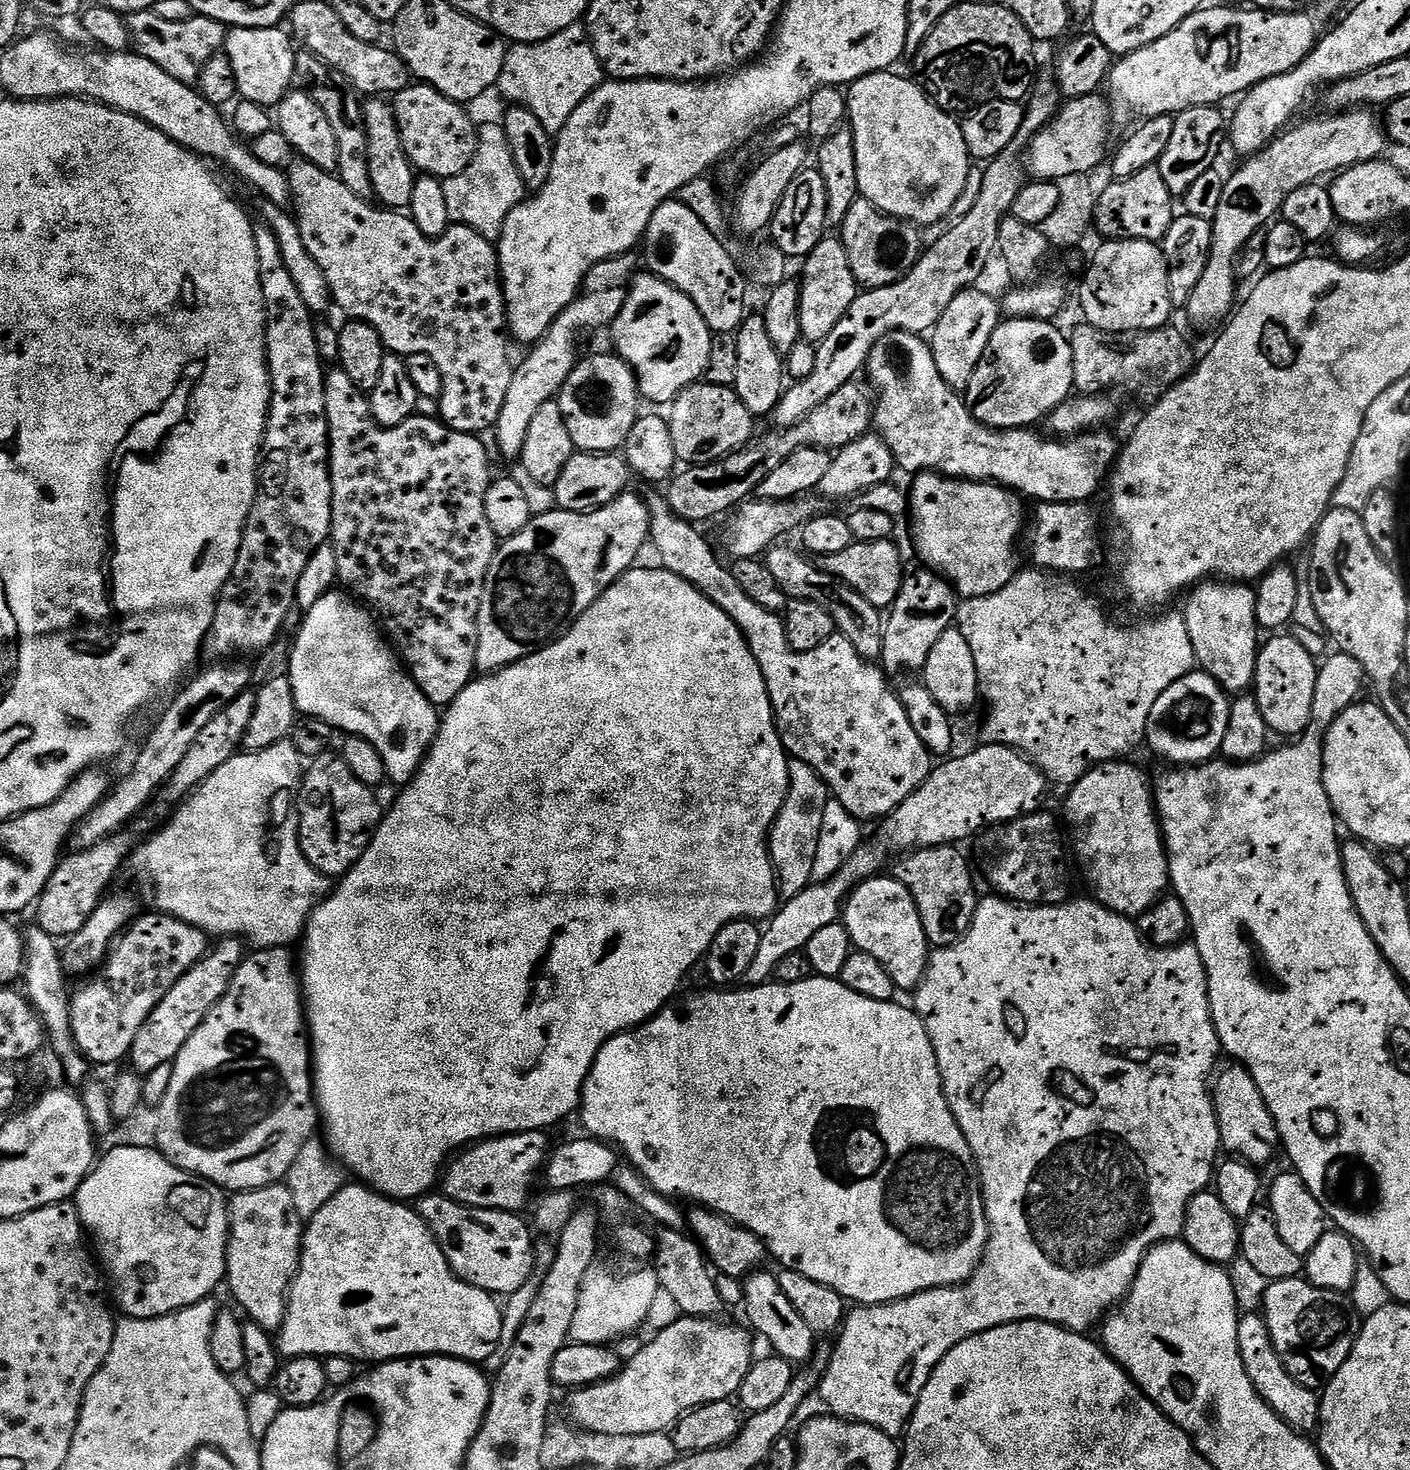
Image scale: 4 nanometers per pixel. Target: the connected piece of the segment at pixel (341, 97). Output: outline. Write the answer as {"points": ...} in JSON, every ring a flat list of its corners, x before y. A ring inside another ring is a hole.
{"points":[[301,51,296,57,296,74,299,83,322,106,326,118,330,118,330,126,334,130,334,138,338,138,338,166,335,175,340,177,354,194,368,198,373,195,370,182,370,146,368,145,368,127,364,125,364,105,361,93,338,70,334,70,322,58,312,52]]}

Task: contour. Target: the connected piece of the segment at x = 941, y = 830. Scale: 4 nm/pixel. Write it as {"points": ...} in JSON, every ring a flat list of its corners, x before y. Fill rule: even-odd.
{"points":[[981,743,979,747,977,752,968,752,965,756,958,757,957,760,948,758,937,763,933,767,932,773,926,778,926,782,922,782,922,786,918,790,914,790,914,794,910,794,910,798,906,798,906,802,902,802,902,806,898,806,889,816,884,817,882,823,877,827,881,828,877,830,876,837,870,842,868,840,861,843,860,847,854,850,853,856,833,877,828,881,809,884,797,896,784,900,777,907,774,915,767,921,766,927,760,933,758,954,755,956,754,962,750,962,750,970,746,970,743,979,745,985,769,983,775,977,776,967,778,962,782,962,782,958,787,958,789,954,795,952,804,952,810,938,814,938,814,934,818,934,818,930,833,927,841,919,844,901,848,899,853,888,861,884,863,880,871,880,872,877,881,875,885,871,884,863,887,862,888,856,907,854,918,848,937,848,940,844,956,846,961,843,959,840,964,840,967,836,982,831,983,828,990,827,989,829,991,829,993,826,1003,826,1012,820,1017,820,1019,816,1029,816,1041,811,1043,804,1040,803,1043,802,1044,795,1050,791,1050,785,1044,777,1044,773,1024,753,1017,752,1010,746]]}

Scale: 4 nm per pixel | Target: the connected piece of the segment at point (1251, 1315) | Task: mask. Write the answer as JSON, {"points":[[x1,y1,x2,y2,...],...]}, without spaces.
{"points":[[1245,1311,1238,1322,1238,1350,1242,1358,1242,1366,1246,1366,1246,1374,1250,1382,1254,1382,1254,1390,1289,1426,1301,1434,1312,1434,1320,1427,1320,1396,1302,1382,1298,1382,1286,1370,1282,1358,1274,1350,1272,1335,1266,1326,1263,1315,1259,1311]]}

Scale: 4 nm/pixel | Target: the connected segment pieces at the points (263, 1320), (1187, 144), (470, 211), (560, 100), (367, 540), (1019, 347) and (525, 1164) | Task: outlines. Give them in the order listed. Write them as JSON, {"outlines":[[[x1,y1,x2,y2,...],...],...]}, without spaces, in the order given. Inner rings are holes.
{"outlines":[[[287,1183,246,1190,231,1197,226,1288,240,1303,239,1311,262,1330,276,1334,284,1324,288,1293,300,1268,301,1247,302,1221,298,1210,294,1210]],[[1198,106,1185,112,1175,113,1174,135,1162,154,1159,170,1173,198,1183,198,1190,185,1206,170,1217,167,1216,159,1226,148,1226,116,1216,106]],[[483,122,477,129,478,148,474,161,462,172,443,181,446,197,446,210,452,223,466,225,475,229,487,240,499,241,505,220,526,196,526,189,521,175,514,163,509,139,503,125,499,122]],[[574,24,540,43,511,45,497,84,508,102,529,108,548,133,559,133,570,115,606,78,587,29]],[[339,366,333,367,325,375,324,389,326,390,326,422,328,423,328,469,332,479,330,543,338,558,339,583,349,593,359,597,379,617,383,631,394,645,408,675,422,690,422,694,426,694,428,701,437,706,447,706,454,702,454,698,458,698,460,691,471,684,477,675,478,610,484,589,484,579,490,570,490,562,496,557,498,547,498,537,490,526,490,518,486,518,486,490,494,479,492,468,488,465,488,448,480,441,483,439,479,435,448,428,439,419,431,416,417,414,396,428,383,428,374,418,371,399,362,390,358,390,354,382,350,382,346,370,342,370]],[[1008,318,996,327,986,346,986,354,982,362,978,362,974,378,970,378,966,389,966,403,976,420,988,428,1026,428,1035,425,1035,420,1043,421,1049,412,1053,412,1062,401,1073,395,1072,342,1056,326,1047,320]],[[547,1131,514,1132,511,1136,482,1140,463,1149,453,1155,443,1169,443,1195,468,1208,523,1213,532,1196,532,1183,538,1180,548,1159,548,1136]]]}

